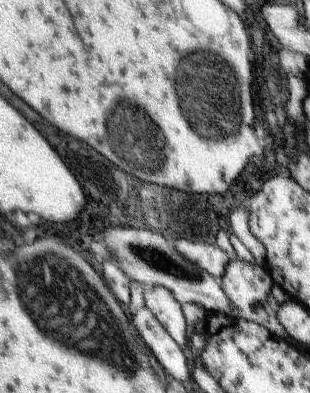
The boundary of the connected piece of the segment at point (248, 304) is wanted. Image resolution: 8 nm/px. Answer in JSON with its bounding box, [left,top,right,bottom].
[221,259,288,336]

